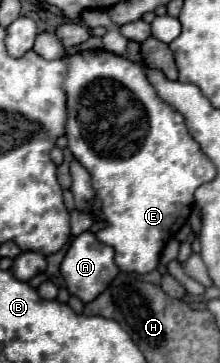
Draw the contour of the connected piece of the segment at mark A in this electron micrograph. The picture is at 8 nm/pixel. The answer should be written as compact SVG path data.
M83 232L83 234L75 236L75 240L71 242L71 246L61 262L61 274L67 282L69 294L75 294L83 302L95 300L119 272L119 268L115 268L113 256L115 256L115 250L107 244L101 244L93 232Z

